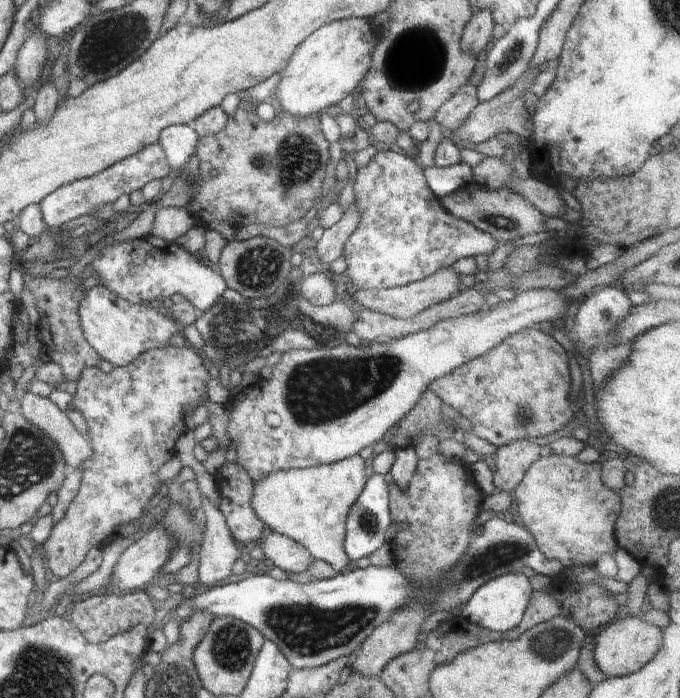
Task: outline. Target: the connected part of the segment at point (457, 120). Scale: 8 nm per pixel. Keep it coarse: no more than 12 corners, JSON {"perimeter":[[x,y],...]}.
{"perimeter":[[461,86],[435,114],[448,130],[467,121],[477,90]]}

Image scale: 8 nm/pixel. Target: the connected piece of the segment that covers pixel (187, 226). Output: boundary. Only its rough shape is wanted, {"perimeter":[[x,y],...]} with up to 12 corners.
{"perimeter":[[162,206],[150,235],[176,243],[197,225],[188,210]]}

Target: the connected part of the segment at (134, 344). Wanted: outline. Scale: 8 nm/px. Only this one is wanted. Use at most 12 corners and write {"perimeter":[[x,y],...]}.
{"perimeter":[[104,285],[79,319],[101,359],[126,366],[179,332],[164,307]]}

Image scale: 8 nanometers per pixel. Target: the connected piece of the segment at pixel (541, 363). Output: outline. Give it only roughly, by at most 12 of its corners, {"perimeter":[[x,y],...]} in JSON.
{"perimeter":[[532,327],[429,388],[501,447],[572,424],[568,355]]}

